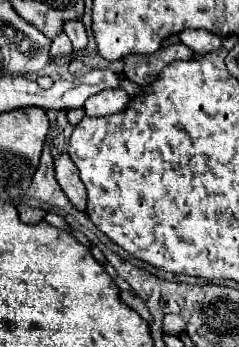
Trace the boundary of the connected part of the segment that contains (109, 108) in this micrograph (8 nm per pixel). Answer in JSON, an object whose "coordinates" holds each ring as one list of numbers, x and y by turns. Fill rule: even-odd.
{"coordinates":[[122,88,104,90,96,96,90,96,88,102,84,104,84,110,88,116,108,116,108,114,124,112,124,108,128,108,128,100,130,96]]}

